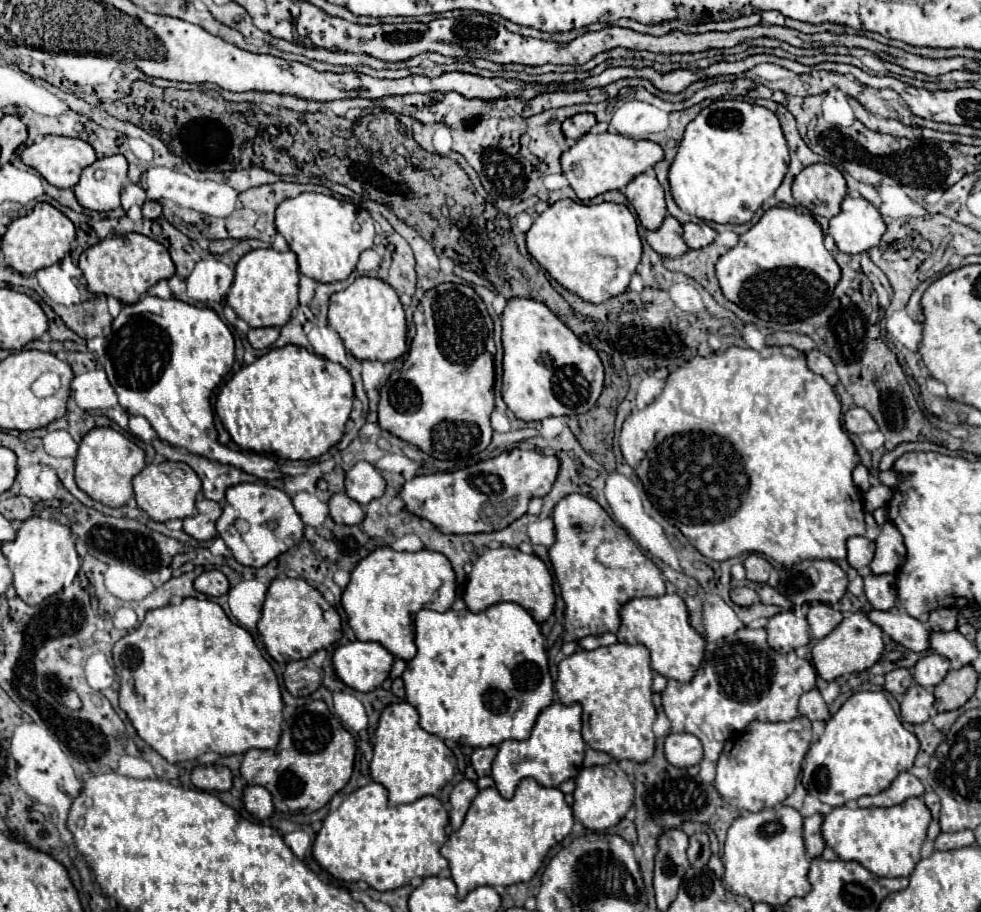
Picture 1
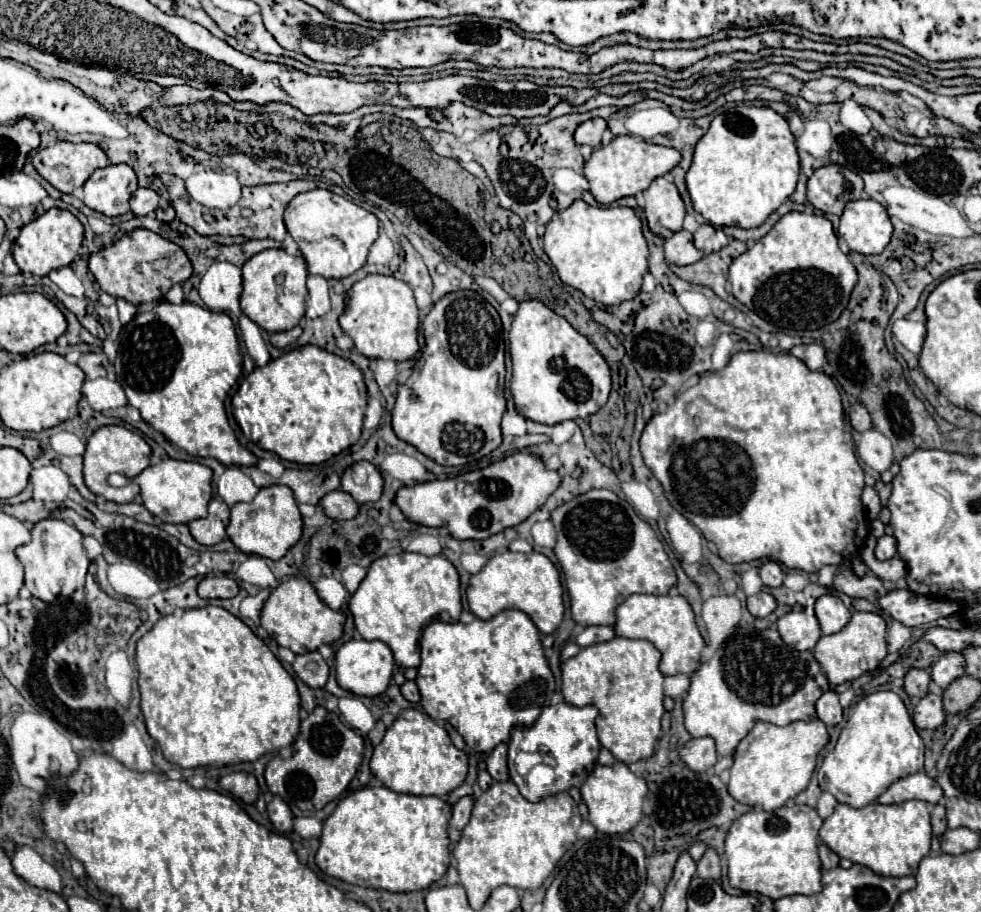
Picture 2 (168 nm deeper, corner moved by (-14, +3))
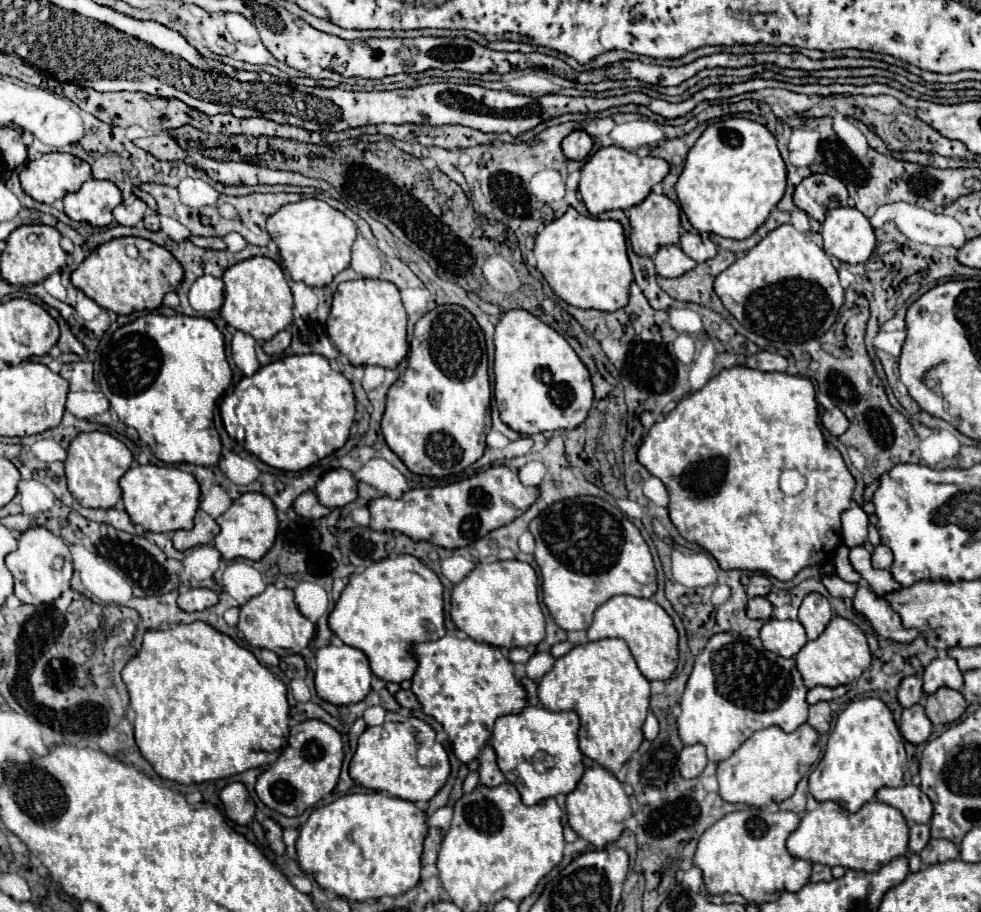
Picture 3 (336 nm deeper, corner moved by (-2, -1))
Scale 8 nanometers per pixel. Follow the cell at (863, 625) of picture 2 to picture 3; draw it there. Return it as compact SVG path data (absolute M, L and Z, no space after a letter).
M834 616L826 630L816 640L806 642L806 646L796 654L796 668L800 670L804 684L808 688L814 686L836 688L840 684L852 684L856 678L860 678L860 674L870 666L870 660L872 660L870 646L860 626L842 616Z

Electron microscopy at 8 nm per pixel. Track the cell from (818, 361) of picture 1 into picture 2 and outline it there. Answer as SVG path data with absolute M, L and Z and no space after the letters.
M814 342L814 344L802 344L802 346L794 346L792 350L788 350L788 354L796 356L798 360L802 360L810 370L822 370L822 366L826 366L828 362L824 360L826 352L824 346Z

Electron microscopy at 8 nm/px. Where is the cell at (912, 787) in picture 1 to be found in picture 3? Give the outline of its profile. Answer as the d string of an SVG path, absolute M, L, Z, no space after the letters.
M906 784L898 788L880 788L876 794L876 800L898 808L908 822L928 824L934 810L930 798L914 784Z

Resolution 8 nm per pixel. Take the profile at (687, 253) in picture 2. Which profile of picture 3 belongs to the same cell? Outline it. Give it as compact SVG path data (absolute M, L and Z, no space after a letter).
M676 244L660 248L654 256L654 264L656 264L656 272L664 278L682 276L696 266L696 262L692 258L684 256L684 252L680 252L680 246L676 246Z

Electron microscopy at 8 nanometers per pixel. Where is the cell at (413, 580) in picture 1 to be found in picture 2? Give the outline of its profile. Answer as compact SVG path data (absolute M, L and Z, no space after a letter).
M402 552L396 556L382 556L370 564L366 578L348 602L348 610L364 640L382 640L388 644L400 668L418 668L418 640L428 622L458 622L462 612L458 572L442 554L424 556Z

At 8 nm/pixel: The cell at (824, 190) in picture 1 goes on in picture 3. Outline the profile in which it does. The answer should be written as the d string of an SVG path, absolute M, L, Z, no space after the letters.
M810 174L794 190L794 204L822 222L826 212L848 206L848 190L842 180L830 174Z

